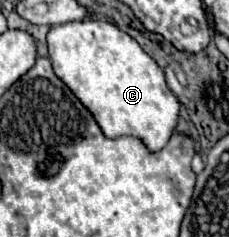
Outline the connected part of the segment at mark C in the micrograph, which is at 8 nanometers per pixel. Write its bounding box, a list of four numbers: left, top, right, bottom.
[46,20,180,152]

